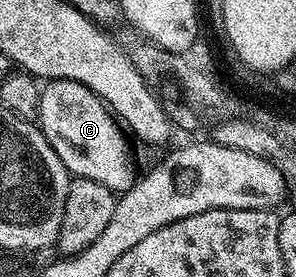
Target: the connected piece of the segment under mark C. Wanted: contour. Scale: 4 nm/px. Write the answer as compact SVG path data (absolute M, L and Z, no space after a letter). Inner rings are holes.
M57 78L48 81L39 92L39 113L37 125L40 132L49 140L53 152L65 164L67 173L76 178L88 178L97 180L97 184L105 184L105 188L122 192L135 183L137 171L131 163L131 146L124 127L120 125L114 114L107 108L107 104L97 97L89 88L85 88L80 82Z

